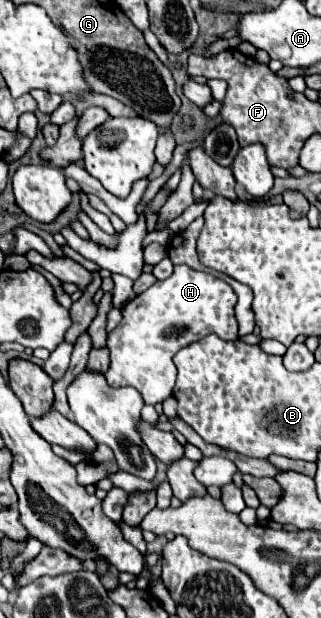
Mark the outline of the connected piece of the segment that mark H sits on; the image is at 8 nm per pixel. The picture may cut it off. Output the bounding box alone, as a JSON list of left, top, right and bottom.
[105,265,239,405]

